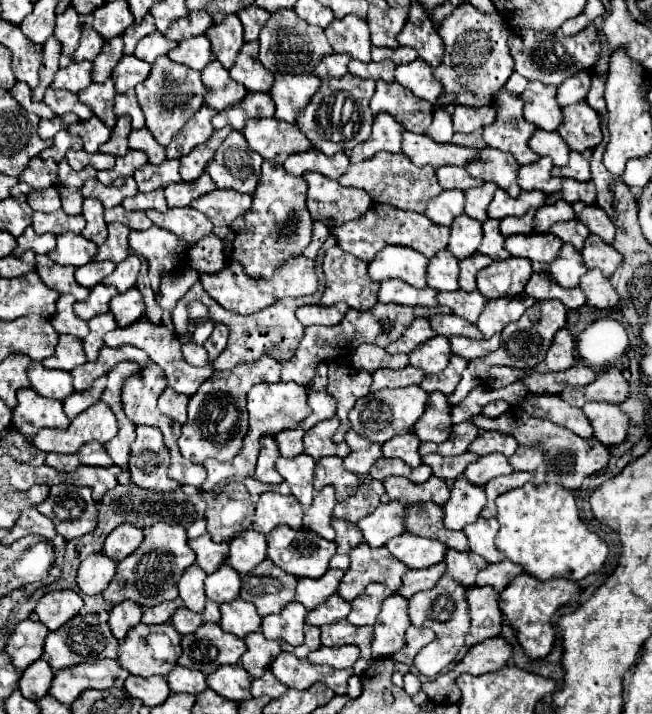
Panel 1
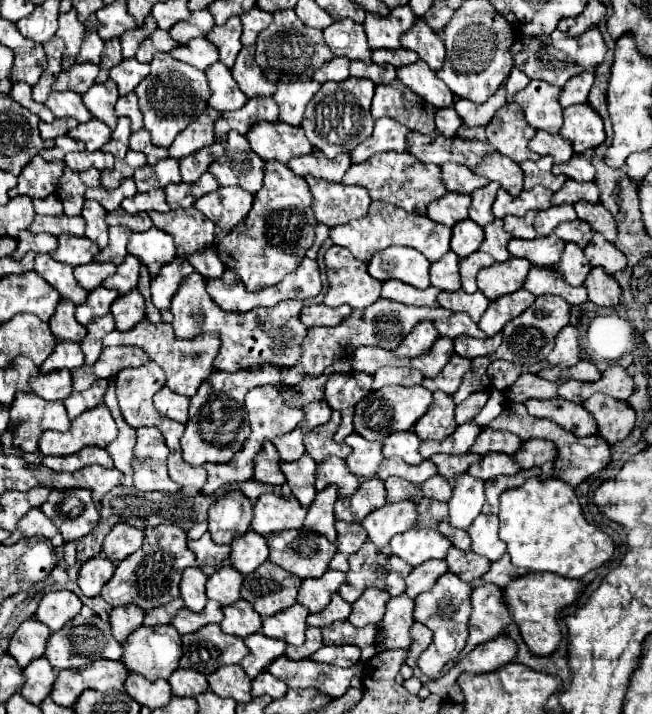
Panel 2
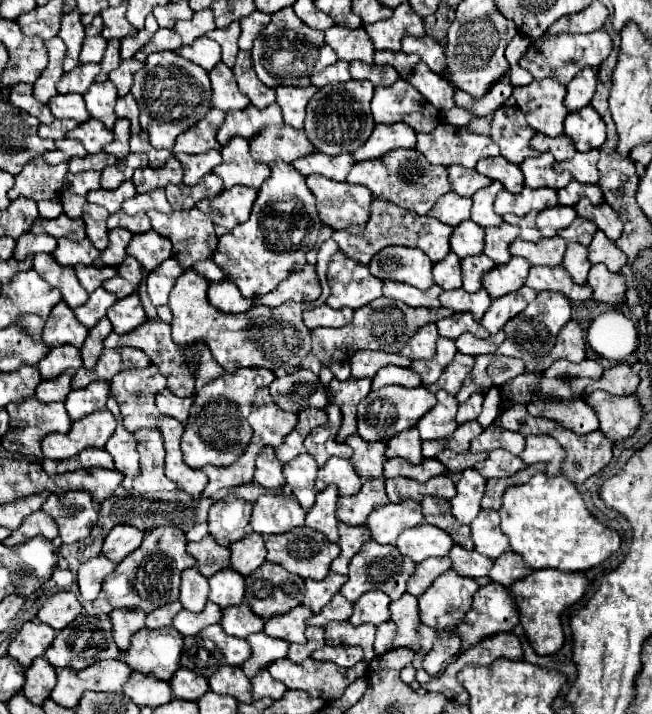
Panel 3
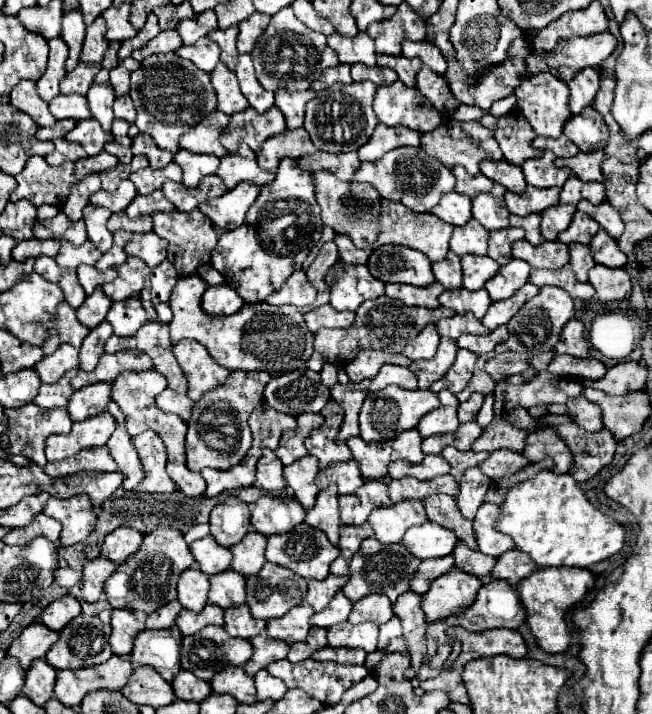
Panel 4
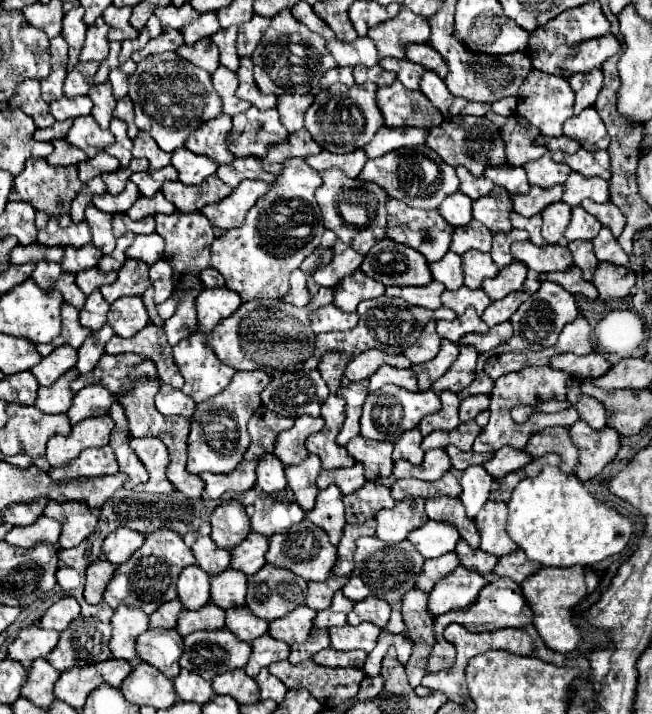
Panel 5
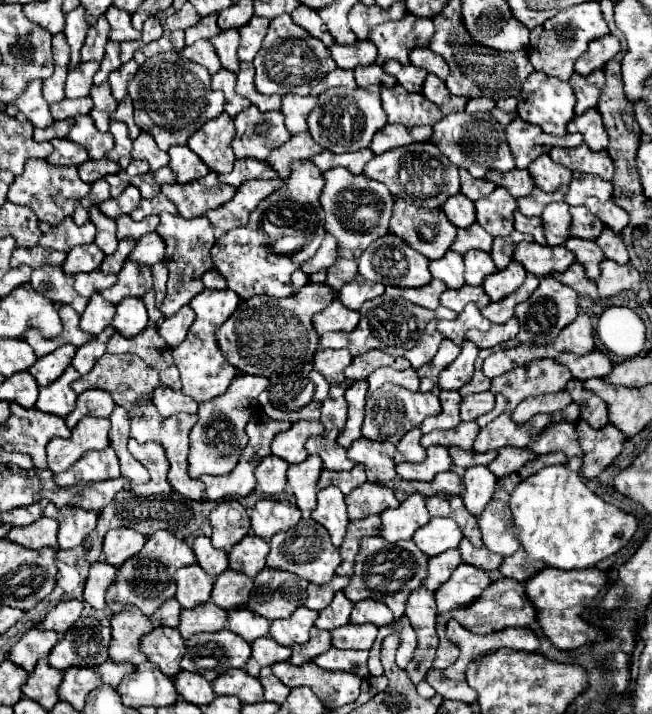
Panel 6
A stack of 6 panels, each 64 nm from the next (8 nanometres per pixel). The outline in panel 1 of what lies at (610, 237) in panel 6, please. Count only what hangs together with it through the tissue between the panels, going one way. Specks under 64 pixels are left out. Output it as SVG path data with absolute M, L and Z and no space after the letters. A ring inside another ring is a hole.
M590 234L588 240L584 242L584 248L582 248L582 260L584 260L584 266L588 270L592 268L598 268L606 278L618 268L618 264L622 262L622 256L606 242L602 242L598 236Z

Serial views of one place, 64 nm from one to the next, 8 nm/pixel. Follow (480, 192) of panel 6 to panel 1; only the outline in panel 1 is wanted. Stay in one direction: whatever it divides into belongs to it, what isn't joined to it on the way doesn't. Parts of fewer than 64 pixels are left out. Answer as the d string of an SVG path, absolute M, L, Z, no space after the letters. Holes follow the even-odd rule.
M440 166L436 178L444 190L470 190L484 184L480 178L470 176L462 166Z

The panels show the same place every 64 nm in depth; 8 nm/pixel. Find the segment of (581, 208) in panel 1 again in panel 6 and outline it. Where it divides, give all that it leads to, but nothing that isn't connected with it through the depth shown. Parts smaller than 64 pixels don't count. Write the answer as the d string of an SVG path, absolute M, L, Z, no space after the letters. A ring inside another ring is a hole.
M588 198L588 200L584 202L584 206L586 206L590 212L594 212L594 216L598 216L598 218L602 220L602 224L608 226L610 230L614 230L616 234L620 234L622 228L626 228L626 224L628 224L628 214L626 214L620 206L612 204L612 200L600 202L600 200Z

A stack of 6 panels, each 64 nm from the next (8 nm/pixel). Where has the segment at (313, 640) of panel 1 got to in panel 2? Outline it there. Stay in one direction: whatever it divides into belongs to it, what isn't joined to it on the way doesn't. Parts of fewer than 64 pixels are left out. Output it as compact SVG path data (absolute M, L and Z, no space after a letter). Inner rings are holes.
M306 628L306 642L304 646L310 652L316 652L322 646L322 636L320 636L320 628Z

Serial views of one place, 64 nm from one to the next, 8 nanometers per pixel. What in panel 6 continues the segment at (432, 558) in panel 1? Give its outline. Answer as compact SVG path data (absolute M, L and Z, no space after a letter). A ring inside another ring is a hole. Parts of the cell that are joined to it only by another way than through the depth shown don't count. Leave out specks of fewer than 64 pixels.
M432 518L426 526L416 532L416 536L412 536L412 540L426 556L432 558L450 548L458 548L462 532L458 524L450 518Z

